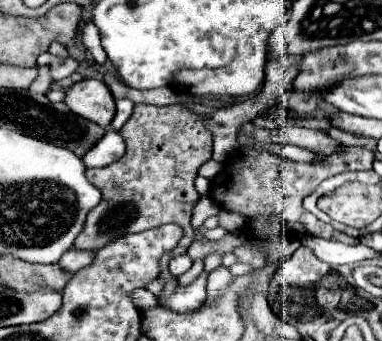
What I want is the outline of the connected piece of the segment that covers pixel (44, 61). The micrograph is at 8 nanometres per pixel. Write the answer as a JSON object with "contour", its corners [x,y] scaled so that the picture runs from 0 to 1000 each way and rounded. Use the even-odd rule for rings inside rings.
{"contour":[[[113,155],[97,173],[97,196],[128,196],[134,232],[139,238],[154,238],[154,232],[170,232],[186,214],[196,214],[202,196],[207,196],[207,185],[196,173],[186,173],[186,167],[165,173],[165,167],[144,167],[134,155]]]}

